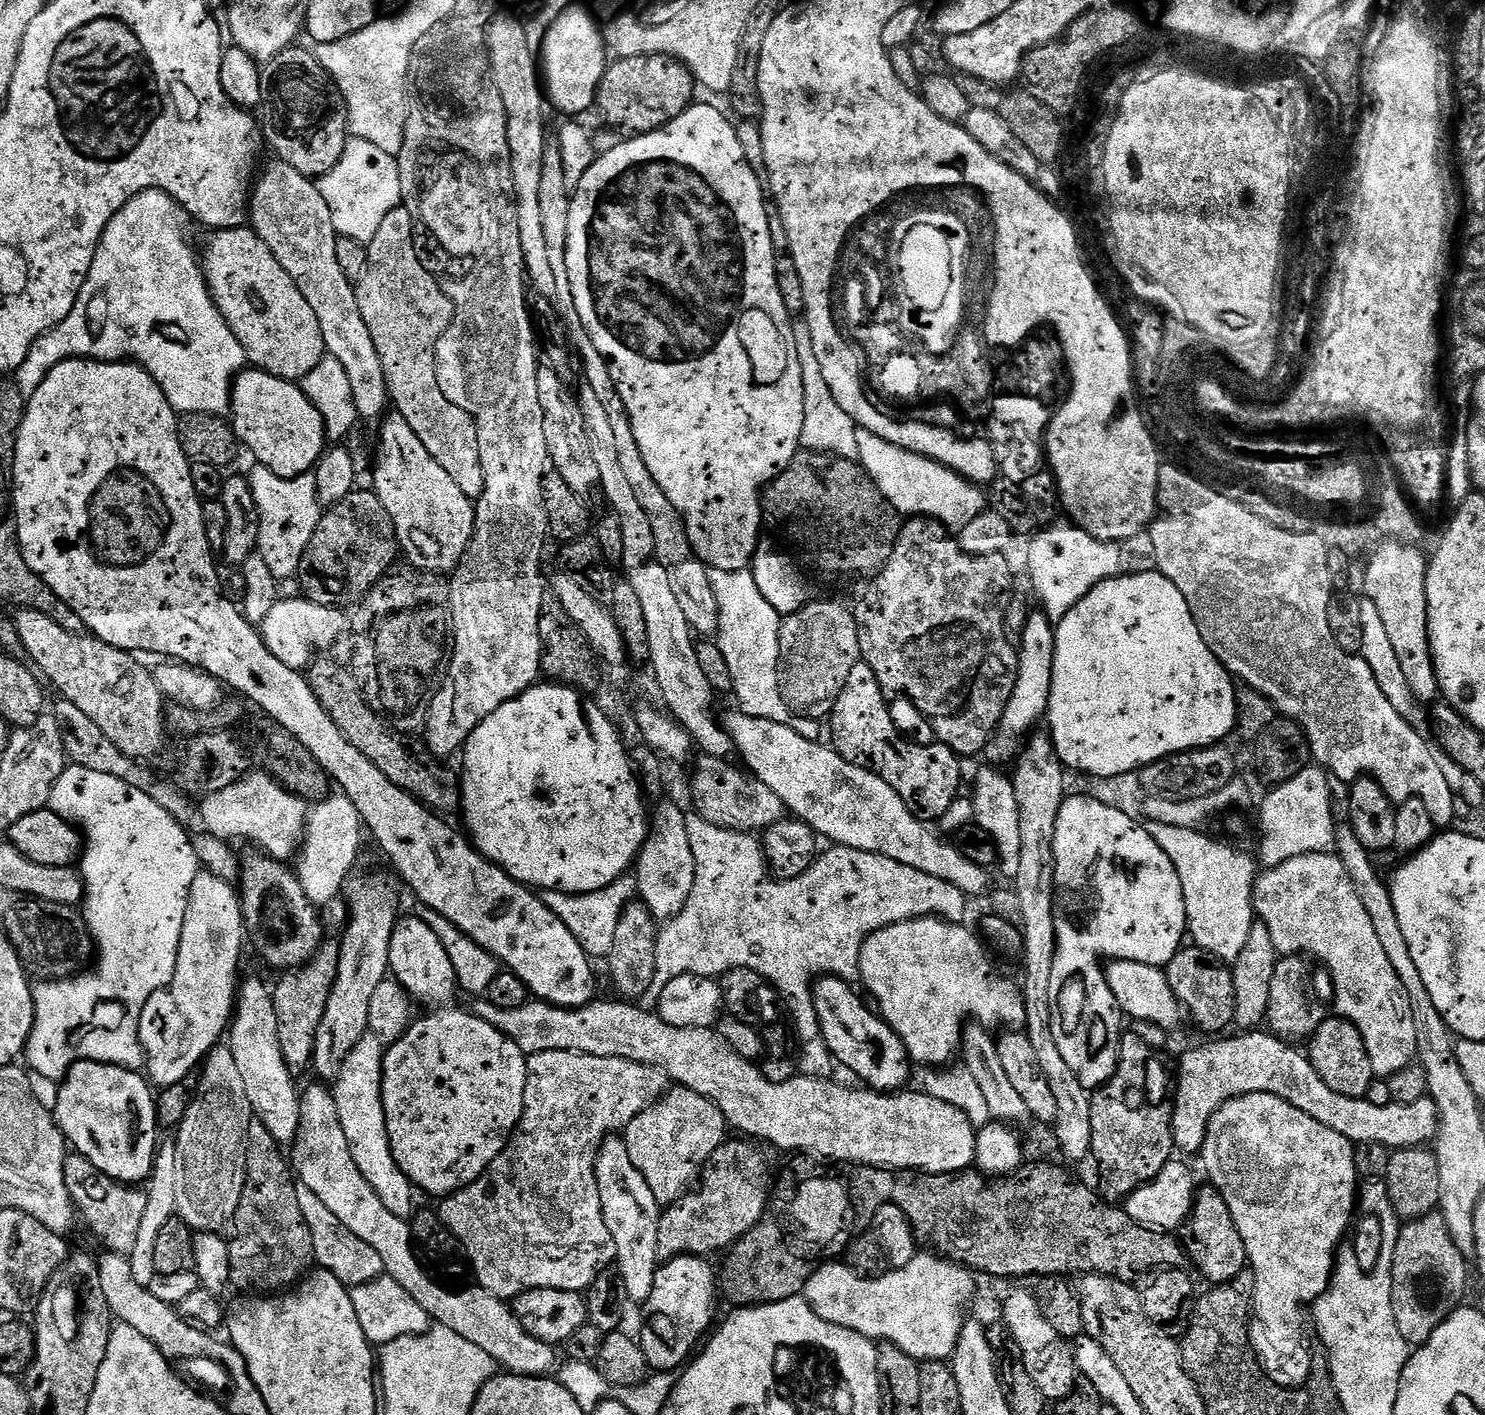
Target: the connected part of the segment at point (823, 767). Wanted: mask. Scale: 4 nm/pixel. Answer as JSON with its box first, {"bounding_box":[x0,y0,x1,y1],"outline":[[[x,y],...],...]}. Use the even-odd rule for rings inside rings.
{"bounding_box":[722,710,990,898],"outline":[[[733,710],[733,712],[728,712],[725,714],[724,718],[722,716],[722,727],[726,734],[732,740],[733,749],[739,754],[742,759],[744,759],[743,767],[747,769],[751,775],[755,776],[757,780],[761,780],[766,786],[770,786],[770,790],[774,790],[774,794],[778,794],[778,798],[782,798],[785,809],[797,821],[803,821],[812,828],[817,837],[832,840],[833,845],[839,846],[841,848],[853,848],[854,850],[866,850],[867,852],[873,852],[874,854],[882,854],[886,858],[894,858],[894,862],[902,862],[906,866],[914,866],[914,870],[922,870],[922,874],[934,874],[934,878],[942,878],[946,882],[950,882],[954,886],[958,886],[958,890],[962,890],[964,895],[969,898],[975,898],[975,896],[980,896],[989,891],[990,885],[988,886],[988,876],[989,874],[983,867],[970,861],[969,858],[964,857],[959,847],[955,843],[943,844],[934,833],[931,832],[931,827],[926,826],[925,821],[922,821],[913,814],[912,811],[906,806],[906,802],[902,802],[899,792],[895,792],[893,788],[886,783],[886,781],[876,775],[876,773],[870,771],[868,768],[860,768],[857,764],[851,764],[846,758],[842,758],[840,753],[836,751],[835,747],[829,746],[824,742],[817,742],[814,740],[807,740],[802,738],[802,734],[794,734],[791,724],[783,724],[782,722],[770,722],[770,718],[758,718],[757,716],[751,716],[745,712],[739,710]]]}

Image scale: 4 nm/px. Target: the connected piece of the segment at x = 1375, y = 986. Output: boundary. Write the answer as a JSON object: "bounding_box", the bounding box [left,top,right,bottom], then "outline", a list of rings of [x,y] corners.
{"bounding_box":[1252,852,1417,1078],"outline":[[[1331,852],[1302,854],[1261,871],[1255,877],[1252,905],[1255,919],[1269,930],[1271,941],[1281,957],[1301,954],[1308,958],[1317,956],[1328,967],[1332,975],[1332,988],[1336,991],[1335,1011],[1361,1032],[1376,1078],[1391,1078],[1417,1059],[1414,1013],[1410,1008],[1407,988],[1390,964],[1371,916],[1359,898],[1357,883],[1352,880],[1339,855]]]}

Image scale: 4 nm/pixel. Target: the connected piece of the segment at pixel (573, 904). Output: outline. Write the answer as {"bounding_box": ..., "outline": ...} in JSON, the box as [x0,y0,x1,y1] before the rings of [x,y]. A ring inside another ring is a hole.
{"bounding_box":[542,874,637,958],"outline":[[[625,874],[617,878],[610,886],[606,886],[597,892],[590,894],[578,894],[571,896],[565,892],[544,892],[542,899],[552,913],[578,938],[589,957],[607,958],[611,952],[614,941],[614,934],[618,929],[619,918],[625,907],[637,899],[636,877],[632,874]]]}

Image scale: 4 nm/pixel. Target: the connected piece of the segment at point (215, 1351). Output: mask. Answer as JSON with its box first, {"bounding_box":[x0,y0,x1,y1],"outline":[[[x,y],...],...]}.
{"bounding_box":[99,1254,249,1382],"outline":[[[104,1254],[106,1256],[99,1257],[100,1277],[102,1278],[102,1294],[106,1294],[106,1302],[110,1306],[113,1317],[123,1324],[133,1326],[134,1330],[138,1330],[143,1337],[150,1341],[154,1341],[156,1348],[169,1360],[176,1362],[184,1359],[204,1358],[204,1360],[212,1360],[220,1366],[224,1367],[231,1379],[235,1382],[249,1381],[249,1367],[246,1366],[246,1360],[236,1347],[225,1339],[218,1339],[213,1333],[190,1323],[180,1312],[171,1304],[159,1301],[147,1287],[139,1285],[134,1280],[134,1273],[131,1270],[131,1262],[127,1255]]]}

